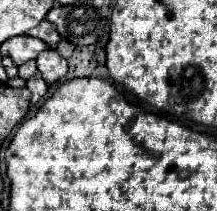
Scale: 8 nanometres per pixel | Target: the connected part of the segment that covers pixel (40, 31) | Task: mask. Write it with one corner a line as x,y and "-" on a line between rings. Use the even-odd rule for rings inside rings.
48,20
40,22
40,24
38,24
36,28
32,28
28,34
30,34
30,36
38,36
38,38
42,38
50,48
54,48
54,46
60,42
60,34
56,32
56,28
54,28

